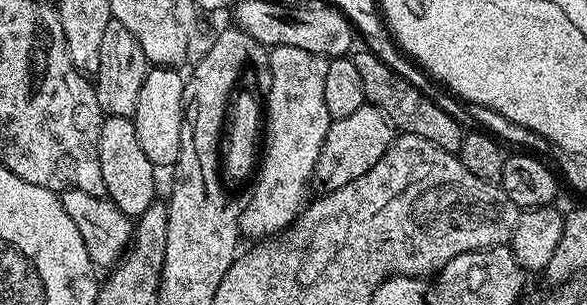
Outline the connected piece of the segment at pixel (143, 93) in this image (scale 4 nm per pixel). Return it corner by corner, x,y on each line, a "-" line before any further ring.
154,66
147,71
144,86
140,86
140,98
136,98
133,114
136,138
140,138
140,150
148,154
155,169
162,170
174,164
184,152
184,101
186,80
174,66

